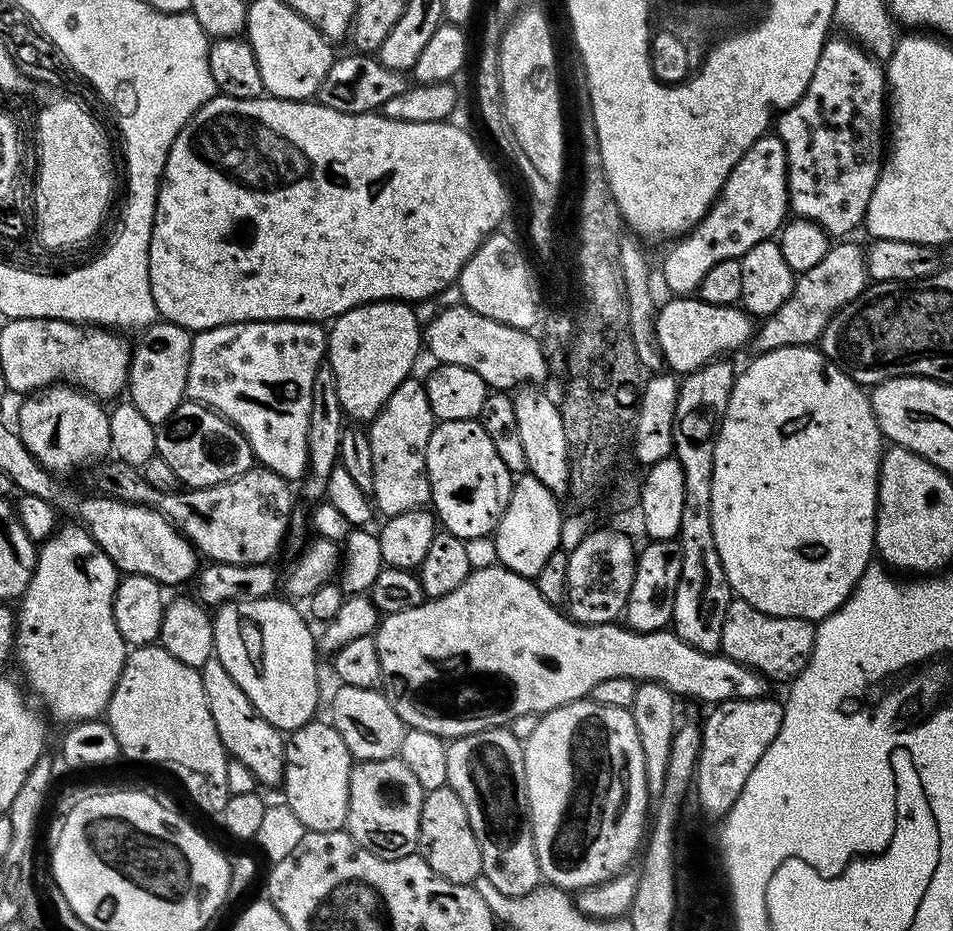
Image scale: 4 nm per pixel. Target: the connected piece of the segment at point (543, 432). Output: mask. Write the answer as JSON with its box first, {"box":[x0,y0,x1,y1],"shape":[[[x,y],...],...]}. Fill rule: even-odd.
{"box":[512,386,569,498],"shape":[[[520,386],[515,389],[512,401],[514,414],[518,418],[518,434],[522,437],[522,450],[526,450],[528,472],[546,490],[550,490],[557,498],[569,495],[568,490],[568,448],[565,427],[562,426],[562,414],[557,401],[547,396],[536,386]]]}

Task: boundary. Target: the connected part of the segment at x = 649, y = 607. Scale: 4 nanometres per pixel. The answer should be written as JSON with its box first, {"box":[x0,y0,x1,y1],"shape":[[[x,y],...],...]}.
{"box":[622,540,682,632],"shape":[[[652,540],[643,549],[639,549],[632,590],[622,615],[625,621],[628,619],[628,628],[634,632],[658,632],[671,625],[674,594],[677,592],[681,568],[682,554],[679,541]]]}

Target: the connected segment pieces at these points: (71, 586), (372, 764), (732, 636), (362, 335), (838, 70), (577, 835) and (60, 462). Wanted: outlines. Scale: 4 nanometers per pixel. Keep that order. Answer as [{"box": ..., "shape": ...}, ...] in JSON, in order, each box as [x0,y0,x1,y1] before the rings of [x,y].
[{"box":[14,523,129,726],"shape":[[[79,523],[68,524],[57,527],[56,531],[39,545],[36,553],[36,565],[34,574],[30,578],[30,586],[26,586],[23,596],[18,601],[18,611],[15,613],[15,645],[14,663],[20,667],[28,688],[34,695],[40,696],[42,703],[48,707],[47,715],[61,720],[64,726],[71,726],[81,720],[97,719],[107,709],[110,698],[114,694],[114,686],[124,669],[124,659],[128,657],[129,649],[126,647],[122,634],[118,634],[118,622],[114,622],[114,594],[116,587],[122,579],[121,573],[117,571],[114,562],[96,544],[95,538],[88,532],[88,529]]]},{"box":[346,758,425,860],"shape":[[[398,758],[391,760],[361,760],[353,763],[350,774],[350,802],[346,831],[370,854],[387,860],[411,856],[420,847],[420,819],[425,790],[412,771]]]},{"box":[720,598,816,682],"shape":[[[734,598],[726,610],[726,622],[722,622],[722,642],[720,652],[734,662],[753,668],[769,681],[791,682],[810,662],[814,650],[816,624],[802,618],[771,616],[744,600]]]},{"box":[326,300,422,422],"shape":[[[377,300],[331,321],[326,332],[326,363],[334,370],[334,378],[338,378],[338,399],[349,421],[371,422],[384,408],[386,398],[390,398],[390,394],[394,394],[394,390],[398,390],[398,386],[413,375],[416,355],[422,352],[422,324],[416,321],[416,312],[412,308],[415,307],[408,302]]]},{"box":[774,38,886,238],"shape":[[[829,38],[822,46],[822,54],[818,58],[818,66],[814,66],[814,78],[810,78],[810,86],[786,109],[783,109],[775,117],[774,132],[786,146],[786,158],[788,159],[788,207],[793,217],[814,222],[824,229],[832,238],[844,238],[847,232],[852,232],[863,225],[866,206],[870,206],[870,194],[874,194],[874,186],[880,177],[880,171],[884,169],[884,157],[886,155],[886,68],[877,60],[871,52],[860,47],[851,38]]]},{"box":[524,698,650,890],"shape":[[[591,698],[576,700],[572,704],[563,704],[553,712],[540,716],[538,726],[528,734],[524,745],[524,769],[526,770],[526,790],[528,791],[528,817],[532,819],[534,850],[538,854],[540,875],[547,883],[565,890],[583,890],[593,888],[610,878],[620,875],[629,867],[632,859],[637,859],[646,840],[646,829],[650,824],[650,797],[646,782],[646,766],[642,758],[642,742],[638,742],[638,726],[634,726],[631,711],[618,706],[602,706]]]},{"box":[14,382,111,472],"shape":[[[61,382],[21,400],[14,428],[26,450],[46,471],[76,472],[95,460],[103,461],[103,456],[111,453],[108,412],[95,396]]]}]

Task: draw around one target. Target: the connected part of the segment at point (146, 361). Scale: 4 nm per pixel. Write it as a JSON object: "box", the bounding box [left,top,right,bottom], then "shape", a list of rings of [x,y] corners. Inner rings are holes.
{"box":[126,322,193,426],"shape":[[[157,322],[149,324],[139,336],[140,341],[134,344],[128,364],[126,396],[151,424],[159,426],[168,421],[180,404],[185,403],[188,395],[186,378],[190,370],[193,333],[177,324]]]}

